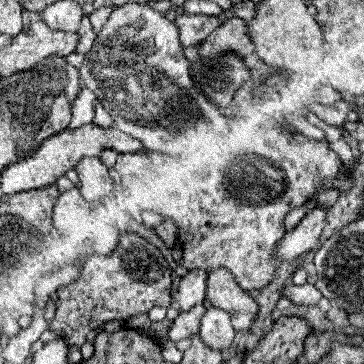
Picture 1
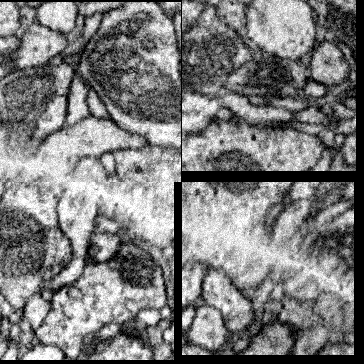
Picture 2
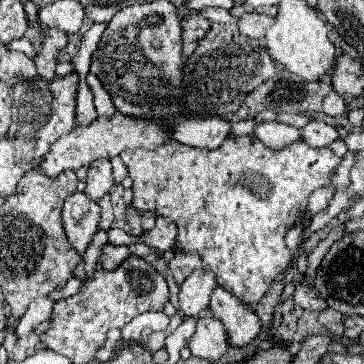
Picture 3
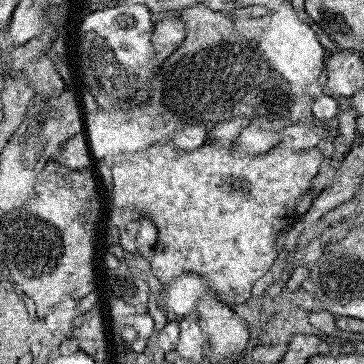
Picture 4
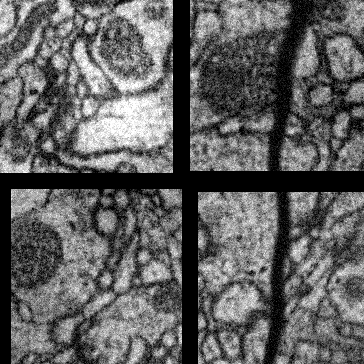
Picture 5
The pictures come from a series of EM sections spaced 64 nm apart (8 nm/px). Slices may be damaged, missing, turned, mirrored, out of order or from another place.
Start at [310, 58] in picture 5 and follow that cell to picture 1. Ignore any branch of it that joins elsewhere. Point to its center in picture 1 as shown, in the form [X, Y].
[286, 36]

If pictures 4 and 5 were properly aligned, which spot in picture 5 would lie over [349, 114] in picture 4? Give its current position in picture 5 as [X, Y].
[344, 100]

